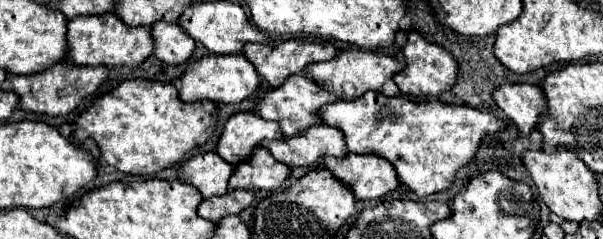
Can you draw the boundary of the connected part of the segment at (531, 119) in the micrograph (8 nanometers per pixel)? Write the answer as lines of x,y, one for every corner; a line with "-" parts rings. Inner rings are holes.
511,84
501,86
493,92
497,106
509,116
509,120
529,136
547,112
547,100
539,86
533,84

